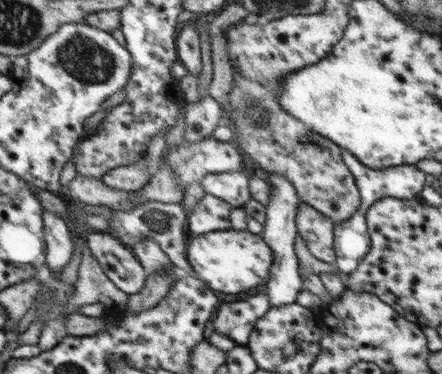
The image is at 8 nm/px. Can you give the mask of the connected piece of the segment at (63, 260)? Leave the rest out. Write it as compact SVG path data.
M43 210L46 264L49 270L59 272L69 263L75 248L75 237L71 234L71 225L61 216Z

